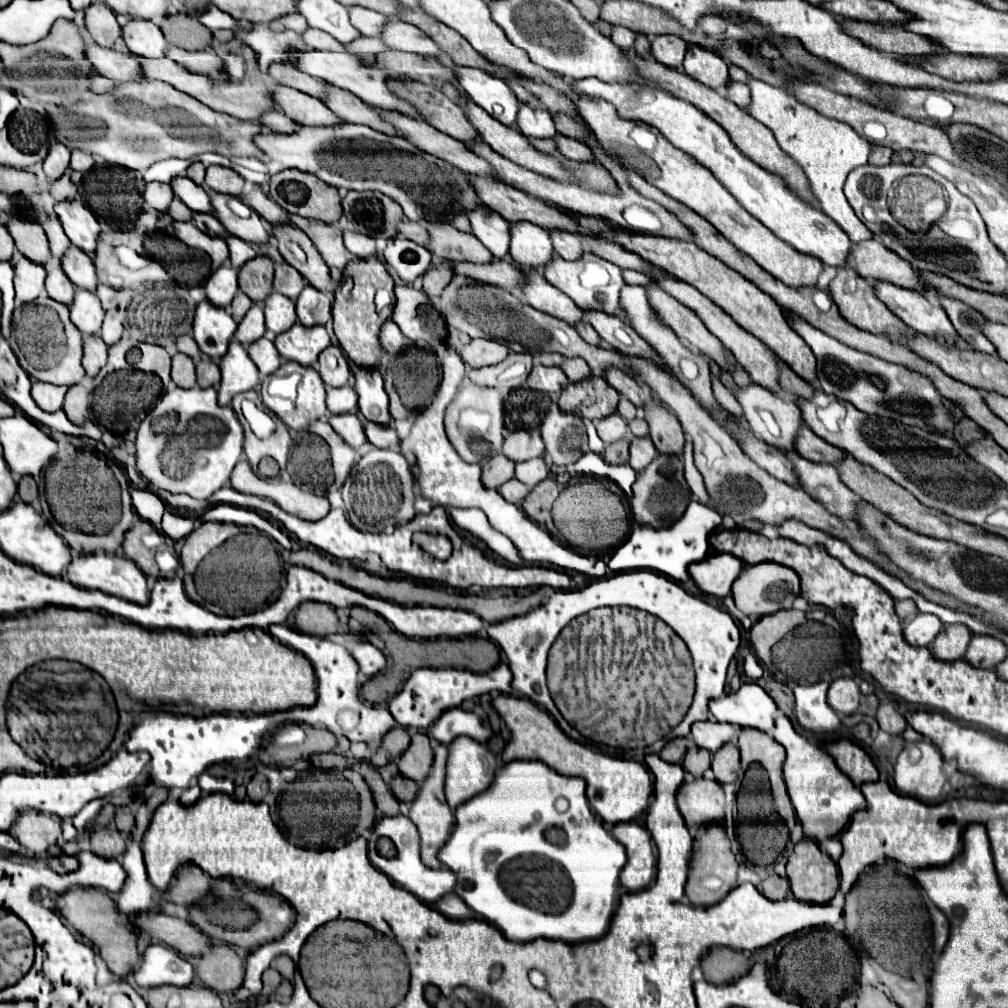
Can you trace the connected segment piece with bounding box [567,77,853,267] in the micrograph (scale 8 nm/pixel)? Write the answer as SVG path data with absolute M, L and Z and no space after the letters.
M595 77L589 79L567 79L573 83L573 87L579 93L587 93L589 97L601 97L609 103L613 103L623 119L635 119L643 121L647 125L657 127L665 139L669 139L675 147L691 153L699 163L703 163L725 187L727 191L755 217L759 219L767 229L771 229L779 239L789 243L799 253L817 257L825 265L831 267L845 267L847 255L851 251L851 239L847 233L823 211L803 203L795 193L791 193L783 179L779 179L773 173L767 173L759 165L755 165L751 159L743 157L741 151L733 145L727 131L709 119L701 109L695 105L677 99L653 85L621 85L621 83L603 83Z

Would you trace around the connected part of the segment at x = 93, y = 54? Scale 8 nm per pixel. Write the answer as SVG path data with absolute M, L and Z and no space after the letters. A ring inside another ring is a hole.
M99 45L87 47L87 59L93 63L95 71L113 81L143 81L147 79L139 61L129 53L105 49Z

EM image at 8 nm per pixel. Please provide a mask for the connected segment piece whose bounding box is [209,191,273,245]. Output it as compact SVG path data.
M209 191L209 197L211 197L211 205L215 209L215 217L225 225L225 229L231 235L235 235L247 243L255 243L255 245L269 243L269 239L273 237L271 225L269 223L263 225L263 219L255 211L251 211L251 217L243 219L227 207L227 201L229 201L227 195L219 195L215 191Z

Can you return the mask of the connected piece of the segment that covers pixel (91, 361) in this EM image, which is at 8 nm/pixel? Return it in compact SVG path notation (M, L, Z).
M85 337L83 343L83 369L89 377L95 377L107 363L107 345L101 337Z

